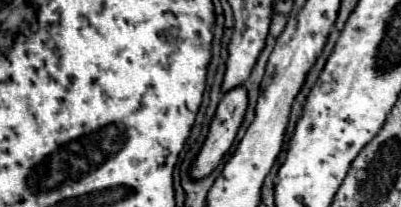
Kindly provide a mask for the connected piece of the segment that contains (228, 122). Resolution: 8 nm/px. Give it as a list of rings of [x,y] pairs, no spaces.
[[[242,87],[224,93],[222,101],[218,103],[216,115],[210,121],[208,137],[188,169],[192,181],[208,177],[218,167],[226,151],[232,147],[236,131],[244,119],[246,105],[248,105],[248,97]]]

